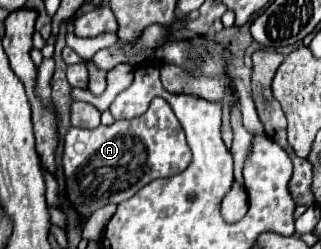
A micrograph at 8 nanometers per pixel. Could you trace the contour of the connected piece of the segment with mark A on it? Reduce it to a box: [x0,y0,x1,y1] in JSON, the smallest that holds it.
[63,98,191,220]

